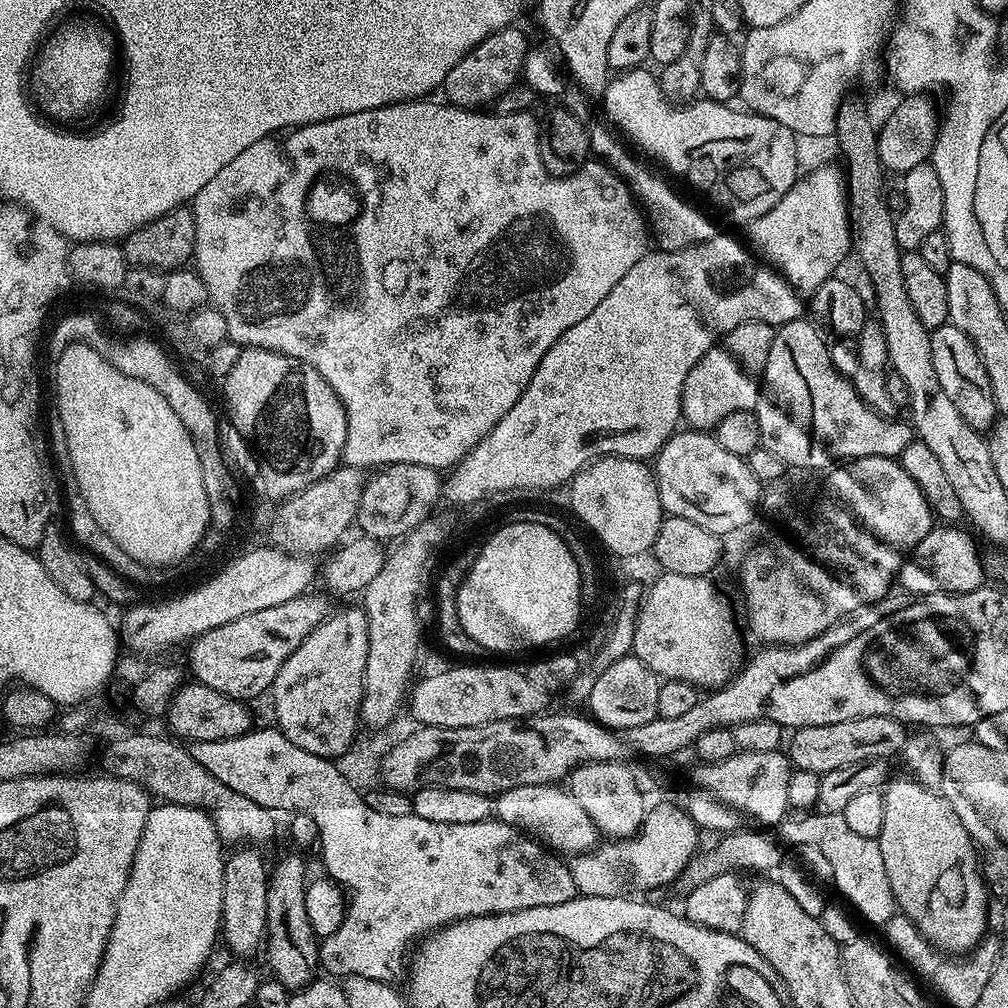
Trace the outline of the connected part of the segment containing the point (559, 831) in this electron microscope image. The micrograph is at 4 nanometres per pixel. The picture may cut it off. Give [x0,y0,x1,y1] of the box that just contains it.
[494,784,598,854]

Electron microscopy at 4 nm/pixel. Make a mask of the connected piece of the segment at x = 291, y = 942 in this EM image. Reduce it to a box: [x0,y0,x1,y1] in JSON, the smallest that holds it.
[266,851,318,990]

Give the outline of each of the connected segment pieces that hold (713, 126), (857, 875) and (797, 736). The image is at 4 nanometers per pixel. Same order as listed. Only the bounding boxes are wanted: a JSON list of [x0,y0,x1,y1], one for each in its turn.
[[590,66,798,250],[779,814,897,926],[786,716,906,774]]

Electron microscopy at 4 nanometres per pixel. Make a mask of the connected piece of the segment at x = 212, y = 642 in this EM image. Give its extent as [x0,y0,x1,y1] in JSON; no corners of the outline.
[188,594,330,702]

